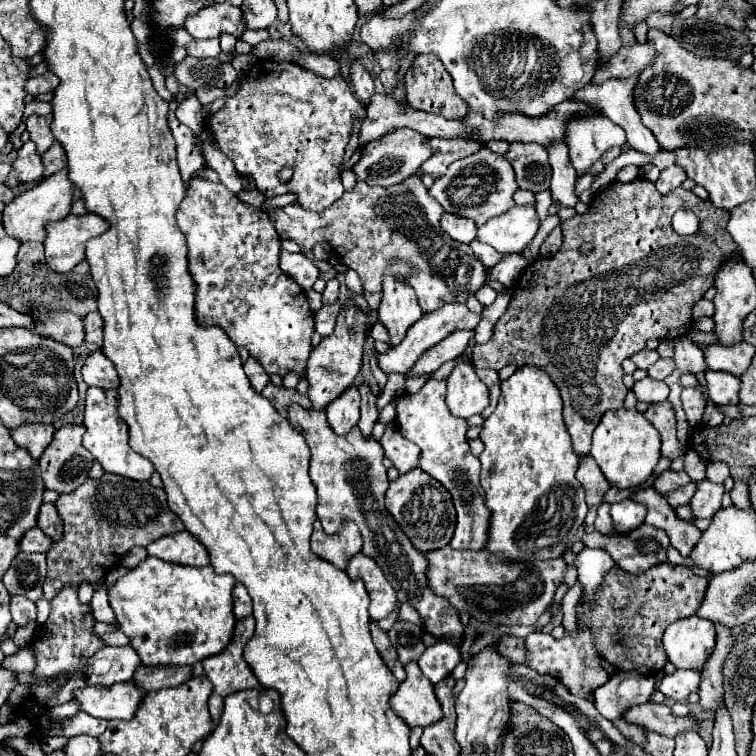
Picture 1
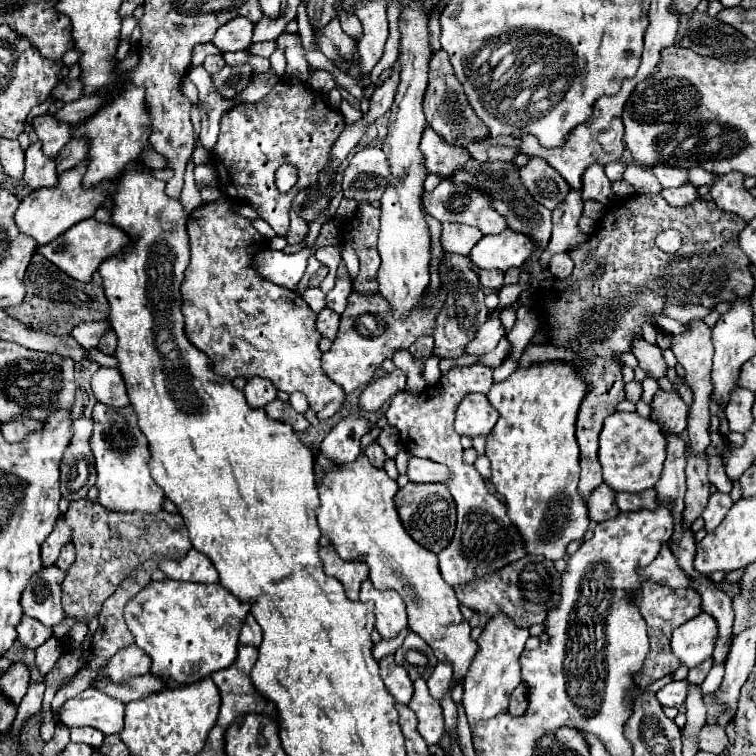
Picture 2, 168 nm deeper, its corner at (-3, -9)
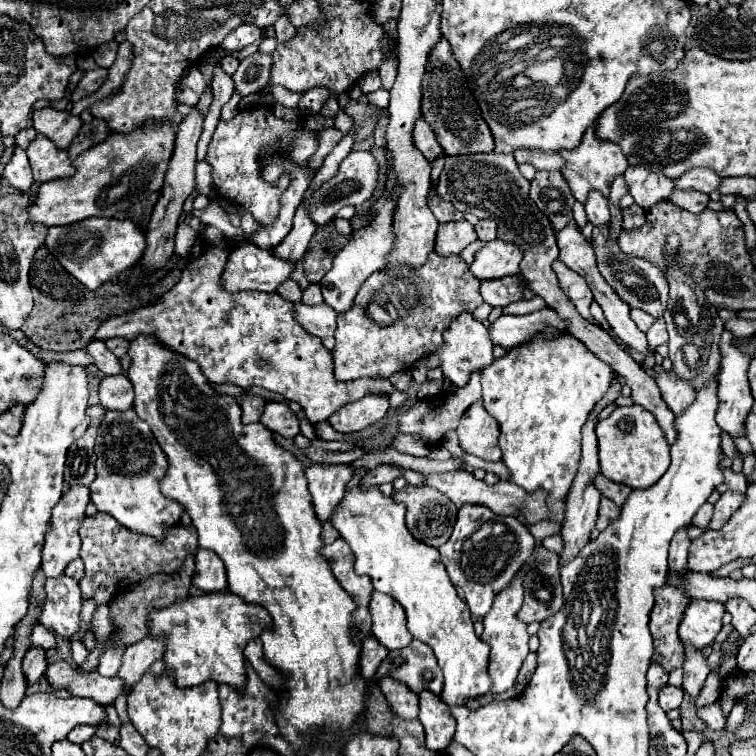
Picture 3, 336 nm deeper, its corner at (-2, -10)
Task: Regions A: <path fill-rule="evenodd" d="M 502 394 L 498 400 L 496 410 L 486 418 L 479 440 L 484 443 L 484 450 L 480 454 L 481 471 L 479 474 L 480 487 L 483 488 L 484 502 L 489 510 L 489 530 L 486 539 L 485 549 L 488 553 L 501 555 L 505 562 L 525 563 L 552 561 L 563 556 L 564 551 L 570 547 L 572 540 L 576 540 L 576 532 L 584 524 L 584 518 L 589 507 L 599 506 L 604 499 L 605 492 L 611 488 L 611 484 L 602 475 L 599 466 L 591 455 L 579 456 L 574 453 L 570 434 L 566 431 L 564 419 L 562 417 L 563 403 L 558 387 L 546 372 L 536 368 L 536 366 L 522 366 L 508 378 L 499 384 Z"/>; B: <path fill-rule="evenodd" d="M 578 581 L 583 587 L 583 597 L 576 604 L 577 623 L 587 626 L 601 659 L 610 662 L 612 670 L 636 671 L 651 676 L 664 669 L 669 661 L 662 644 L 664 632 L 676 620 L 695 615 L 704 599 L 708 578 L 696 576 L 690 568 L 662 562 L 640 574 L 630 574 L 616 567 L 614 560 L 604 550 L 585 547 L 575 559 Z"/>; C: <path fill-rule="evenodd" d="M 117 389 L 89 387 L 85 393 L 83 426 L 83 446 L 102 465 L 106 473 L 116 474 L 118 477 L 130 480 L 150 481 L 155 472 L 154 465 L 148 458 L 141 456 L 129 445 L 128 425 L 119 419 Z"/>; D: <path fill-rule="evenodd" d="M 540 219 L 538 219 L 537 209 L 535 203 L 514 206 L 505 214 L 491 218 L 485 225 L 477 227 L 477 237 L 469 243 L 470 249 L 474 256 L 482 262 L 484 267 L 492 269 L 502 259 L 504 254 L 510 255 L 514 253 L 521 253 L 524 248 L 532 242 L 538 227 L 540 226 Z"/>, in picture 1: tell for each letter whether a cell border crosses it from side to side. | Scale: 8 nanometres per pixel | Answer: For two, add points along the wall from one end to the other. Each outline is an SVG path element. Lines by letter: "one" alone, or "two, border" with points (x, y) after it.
A: two, border (579, 456), (574, 475), (584, 491), (584, 501), (589, 506)
B: two, border (614, 564), (603, 575), (593, 596), (590, 599), (583, 596)
C: one
D: two, border (476, 239), (491, 245), (502, 255)

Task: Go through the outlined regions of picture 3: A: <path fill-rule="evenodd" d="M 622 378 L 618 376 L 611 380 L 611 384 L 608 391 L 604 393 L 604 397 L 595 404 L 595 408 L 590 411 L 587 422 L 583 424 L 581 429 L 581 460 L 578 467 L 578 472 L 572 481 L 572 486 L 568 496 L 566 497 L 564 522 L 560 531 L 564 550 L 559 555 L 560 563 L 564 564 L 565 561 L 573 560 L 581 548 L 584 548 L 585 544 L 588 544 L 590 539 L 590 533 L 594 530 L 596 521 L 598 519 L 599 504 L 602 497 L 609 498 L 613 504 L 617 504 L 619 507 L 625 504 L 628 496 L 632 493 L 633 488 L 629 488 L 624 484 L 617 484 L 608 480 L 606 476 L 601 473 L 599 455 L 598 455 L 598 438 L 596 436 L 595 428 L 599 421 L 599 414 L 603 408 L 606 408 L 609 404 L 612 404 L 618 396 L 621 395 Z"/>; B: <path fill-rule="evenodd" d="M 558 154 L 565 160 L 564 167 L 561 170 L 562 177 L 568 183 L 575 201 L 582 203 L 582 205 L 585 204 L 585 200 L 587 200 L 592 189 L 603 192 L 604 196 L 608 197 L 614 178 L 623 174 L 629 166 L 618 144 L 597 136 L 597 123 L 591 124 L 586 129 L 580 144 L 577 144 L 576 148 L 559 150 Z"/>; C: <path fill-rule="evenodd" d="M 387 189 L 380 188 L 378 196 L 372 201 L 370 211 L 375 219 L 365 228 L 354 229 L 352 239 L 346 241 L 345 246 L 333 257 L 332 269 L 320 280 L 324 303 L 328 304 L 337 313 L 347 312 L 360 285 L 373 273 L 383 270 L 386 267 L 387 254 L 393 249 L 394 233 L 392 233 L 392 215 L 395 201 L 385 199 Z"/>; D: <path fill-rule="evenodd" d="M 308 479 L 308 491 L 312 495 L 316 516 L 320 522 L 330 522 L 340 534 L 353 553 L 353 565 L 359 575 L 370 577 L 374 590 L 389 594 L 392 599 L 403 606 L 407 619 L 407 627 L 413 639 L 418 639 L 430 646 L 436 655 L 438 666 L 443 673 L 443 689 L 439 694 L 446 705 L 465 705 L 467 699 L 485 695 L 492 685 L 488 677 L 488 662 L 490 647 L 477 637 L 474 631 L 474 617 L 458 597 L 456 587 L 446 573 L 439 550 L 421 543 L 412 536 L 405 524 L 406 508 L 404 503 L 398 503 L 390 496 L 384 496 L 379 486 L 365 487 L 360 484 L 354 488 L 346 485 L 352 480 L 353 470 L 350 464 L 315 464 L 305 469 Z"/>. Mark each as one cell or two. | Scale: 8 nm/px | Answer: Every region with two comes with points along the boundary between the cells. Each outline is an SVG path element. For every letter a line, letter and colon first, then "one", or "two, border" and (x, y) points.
A: two, border (601, 473), (595, 478), (594, 482), (595, 487), (602, 496)
B: one
C: one
D: two, border (345, 489), (338, 503), (328, 516), (328, 520)

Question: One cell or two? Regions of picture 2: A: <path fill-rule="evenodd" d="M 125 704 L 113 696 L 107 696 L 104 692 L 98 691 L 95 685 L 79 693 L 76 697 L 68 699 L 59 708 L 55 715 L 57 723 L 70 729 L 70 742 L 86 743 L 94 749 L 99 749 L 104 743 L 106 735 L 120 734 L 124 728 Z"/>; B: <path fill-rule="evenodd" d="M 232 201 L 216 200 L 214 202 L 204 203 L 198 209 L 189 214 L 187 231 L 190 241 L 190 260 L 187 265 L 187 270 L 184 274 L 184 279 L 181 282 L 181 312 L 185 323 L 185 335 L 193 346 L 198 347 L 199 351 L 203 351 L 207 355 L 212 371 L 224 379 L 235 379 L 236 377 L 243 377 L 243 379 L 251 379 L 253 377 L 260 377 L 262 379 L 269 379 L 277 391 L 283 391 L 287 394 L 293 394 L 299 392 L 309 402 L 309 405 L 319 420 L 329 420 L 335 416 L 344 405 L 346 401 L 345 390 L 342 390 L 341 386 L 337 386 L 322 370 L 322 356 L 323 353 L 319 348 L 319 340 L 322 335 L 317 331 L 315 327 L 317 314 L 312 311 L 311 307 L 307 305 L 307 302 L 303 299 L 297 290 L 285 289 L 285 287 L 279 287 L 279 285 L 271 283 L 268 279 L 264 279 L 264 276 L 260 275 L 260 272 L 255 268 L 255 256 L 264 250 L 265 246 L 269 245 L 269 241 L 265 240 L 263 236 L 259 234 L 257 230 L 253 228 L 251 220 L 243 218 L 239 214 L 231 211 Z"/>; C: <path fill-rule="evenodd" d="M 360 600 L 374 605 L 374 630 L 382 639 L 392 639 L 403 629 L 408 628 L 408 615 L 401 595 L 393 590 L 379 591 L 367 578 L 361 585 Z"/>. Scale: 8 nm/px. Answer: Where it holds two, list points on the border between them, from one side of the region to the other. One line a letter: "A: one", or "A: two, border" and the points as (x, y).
A: two, border (70, 730), (78, 726), (92, 726), (105, 735)
B: one
C: one

